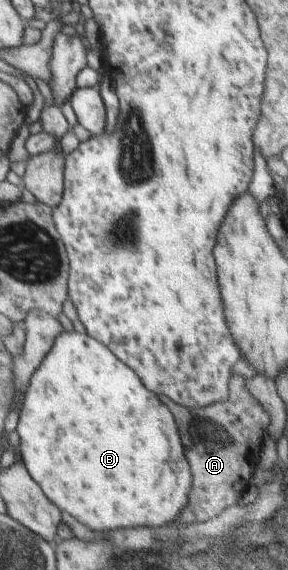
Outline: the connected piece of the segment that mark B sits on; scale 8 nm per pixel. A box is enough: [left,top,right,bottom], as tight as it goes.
[16,330,193,531]

